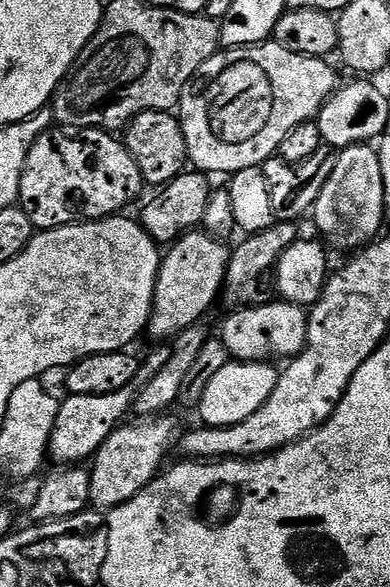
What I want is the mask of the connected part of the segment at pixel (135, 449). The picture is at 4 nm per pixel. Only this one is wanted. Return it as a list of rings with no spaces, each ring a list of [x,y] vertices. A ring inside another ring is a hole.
[[[163,413],[135,418],[135,423],[123,422],[110,434],[108,441],[100,445],[88,467],[90,501],[97,510],[107,511],[132,501],[132,497],[142,494],[142,490],[158,478],[164,467],[162,462],[165,461],[170,446],[173,443],[175,446],[179,434],[178,423],[172,416],[173,414]]]

